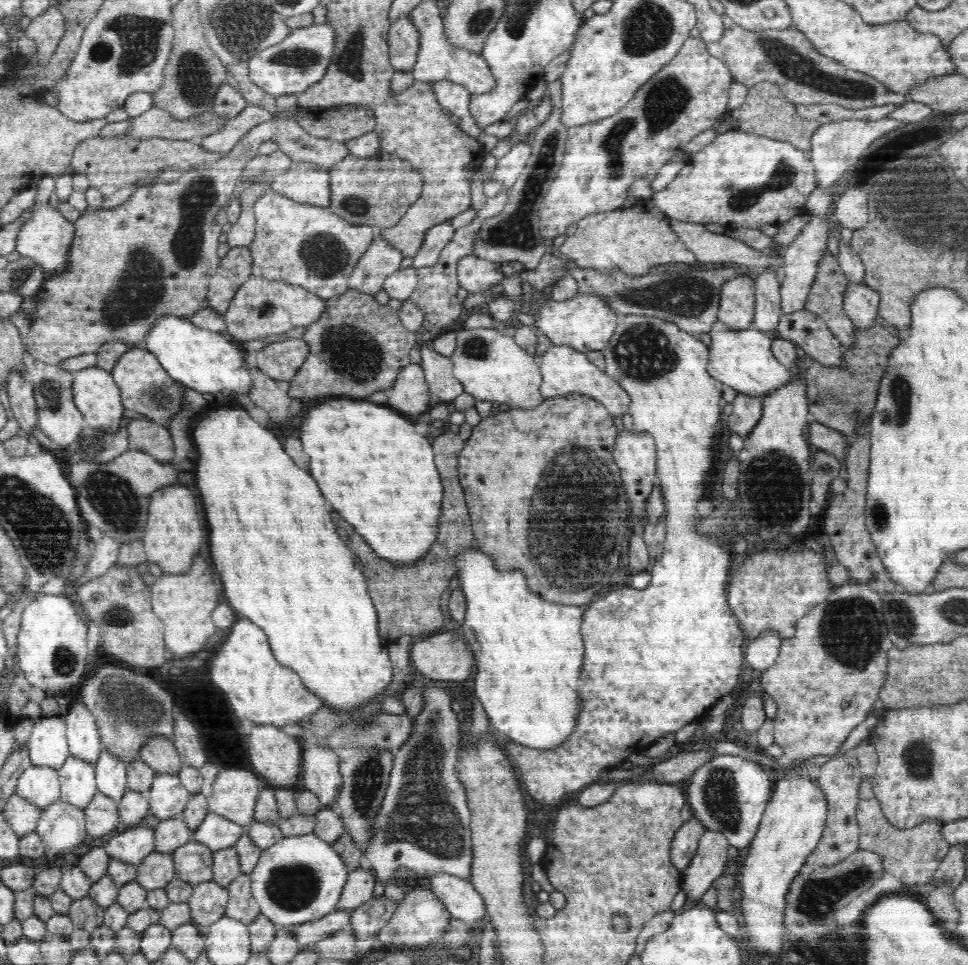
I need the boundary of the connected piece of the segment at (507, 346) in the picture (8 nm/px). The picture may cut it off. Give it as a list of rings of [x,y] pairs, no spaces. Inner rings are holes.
[[[459,328],[456,333],[456,348],[450,357],[454,363],[453,376],[462,383],[464,392],[471,394],[475,400],[490,400],[492,403],[510,404],[510,408],[514,406],[516,409],[532,409],[546,399],[540,394],[543,376],[538,359],[518,345],[510,329],[500,331],[500,329],[495,328]]]

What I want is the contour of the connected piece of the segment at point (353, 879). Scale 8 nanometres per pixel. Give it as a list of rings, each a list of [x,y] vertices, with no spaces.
[[[362,867],[350,869],[340,900],[338,900],[337,910],[341,912],[356,910],[358,906],[364,904],[363,902],[374,897],[374,886],[376,886],[376,878],[370,869]]]

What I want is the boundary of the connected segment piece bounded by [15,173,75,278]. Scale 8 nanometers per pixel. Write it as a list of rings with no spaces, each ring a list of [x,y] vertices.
[[[71,173],[62,175],[57,179],[42,179],[38,184],[35,184],[37,193],[33,204],[34,208],[32,208],[32,216],[21,226],[15,240],[15,250],[22,257],[32,258],[34,262],[40,264],[45,271],[45,278],[52,278],[54,274],[66,274],[68,272],[67,266],[70,265],[68,257],[70,257],[69,250],[75,237],[75,226],[66,220],[54,206],[50,206],[49,200],[52,192],[56,192],[59,201],[66,202],[69,194],[73,191],[72,179]]]

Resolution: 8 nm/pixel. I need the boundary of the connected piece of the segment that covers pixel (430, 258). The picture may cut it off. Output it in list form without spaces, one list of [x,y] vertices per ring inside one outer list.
[[[451,220],[441,222],[427,230],[420,250],[413,256],[412,268],[418,270],[434,266],[455,230],[456,228],[451,225]]]

